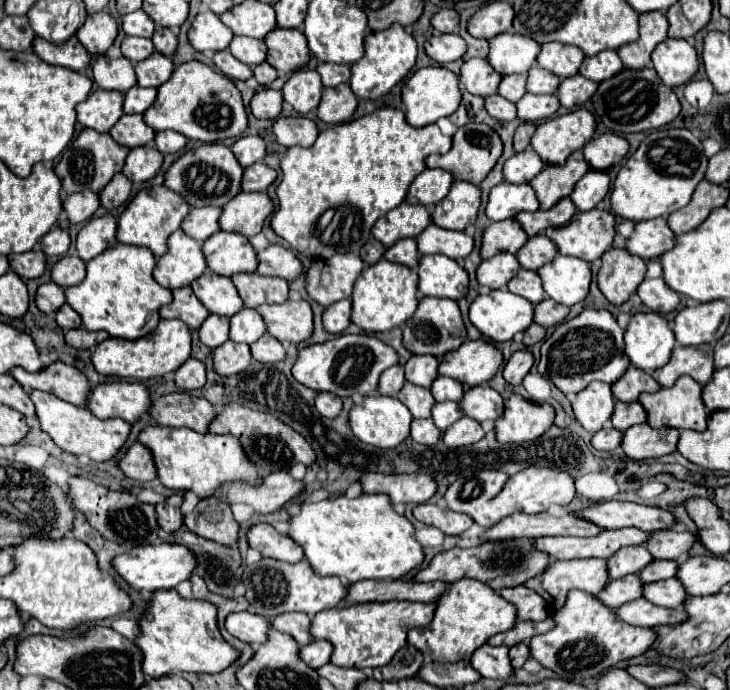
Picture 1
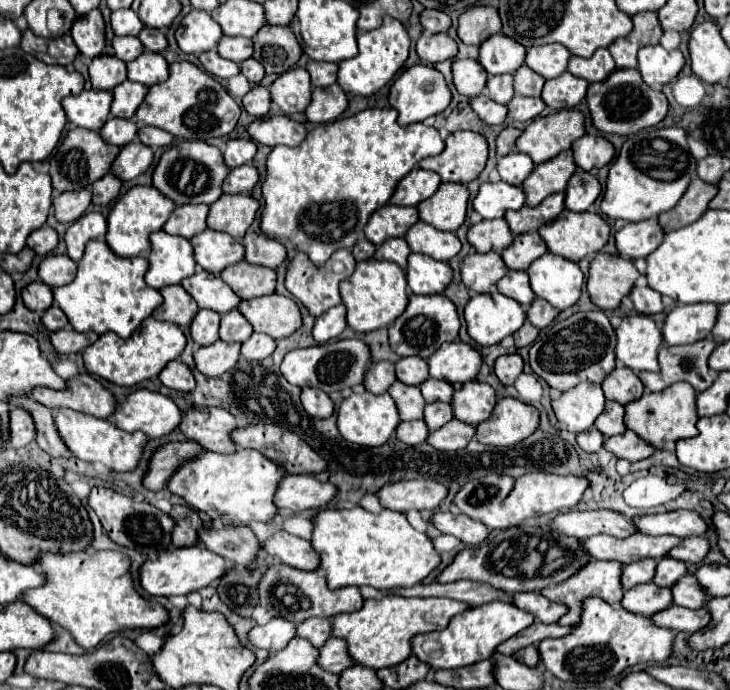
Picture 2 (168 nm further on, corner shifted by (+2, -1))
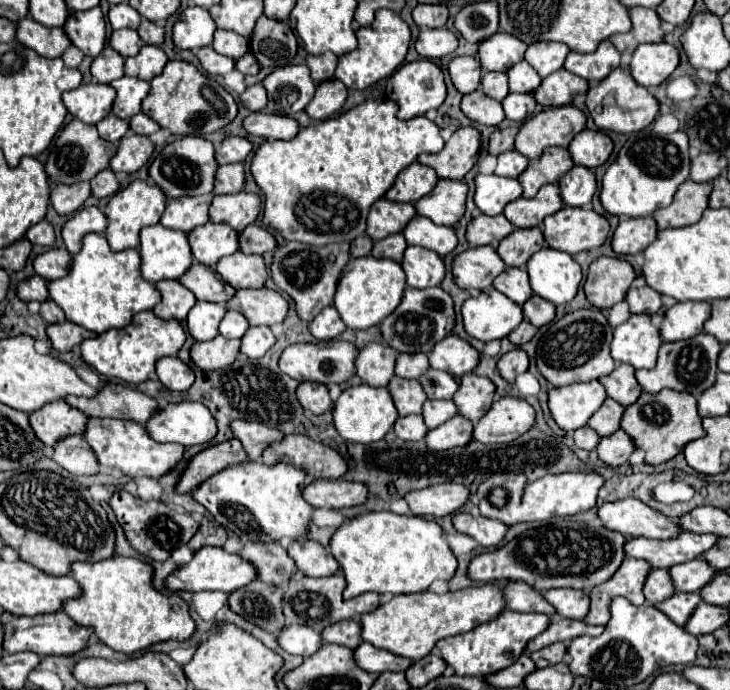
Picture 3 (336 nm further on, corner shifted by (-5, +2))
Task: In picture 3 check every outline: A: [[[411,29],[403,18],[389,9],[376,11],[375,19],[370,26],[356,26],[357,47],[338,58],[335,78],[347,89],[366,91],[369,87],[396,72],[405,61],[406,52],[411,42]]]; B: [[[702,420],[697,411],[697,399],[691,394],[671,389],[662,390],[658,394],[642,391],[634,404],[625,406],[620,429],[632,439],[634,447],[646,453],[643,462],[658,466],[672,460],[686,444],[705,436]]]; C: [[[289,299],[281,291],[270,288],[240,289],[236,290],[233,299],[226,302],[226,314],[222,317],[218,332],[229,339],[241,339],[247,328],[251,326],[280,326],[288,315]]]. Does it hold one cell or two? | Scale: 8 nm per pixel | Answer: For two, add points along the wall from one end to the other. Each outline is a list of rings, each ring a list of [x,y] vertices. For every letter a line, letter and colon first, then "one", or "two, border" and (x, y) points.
A: one
B: one
C: two, border (227, 310), (233, 309), (241, 313), (251, 324)

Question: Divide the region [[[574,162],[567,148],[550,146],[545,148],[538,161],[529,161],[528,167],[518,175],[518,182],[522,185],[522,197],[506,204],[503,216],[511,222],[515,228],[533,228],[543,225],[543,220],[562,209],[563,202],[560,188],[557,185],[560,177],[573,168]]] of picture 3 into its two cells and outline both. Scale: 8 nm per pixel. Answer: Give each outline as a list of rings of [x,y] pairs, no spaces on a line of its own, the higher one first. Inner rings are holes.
[[[550,146],[545,148],[538,161],[529,161],[528,167],[518,175],[522,185],[522,197],[534,198],[543,184],[558,183],[560,177],[573,168],[574,162],[567,148]]]
[[[557,183],[543,184],[534,198],[520,197],[506,204],[503,216],[515,228],[533,228],[543,225],[543,220],[562,209],[563,202]]]

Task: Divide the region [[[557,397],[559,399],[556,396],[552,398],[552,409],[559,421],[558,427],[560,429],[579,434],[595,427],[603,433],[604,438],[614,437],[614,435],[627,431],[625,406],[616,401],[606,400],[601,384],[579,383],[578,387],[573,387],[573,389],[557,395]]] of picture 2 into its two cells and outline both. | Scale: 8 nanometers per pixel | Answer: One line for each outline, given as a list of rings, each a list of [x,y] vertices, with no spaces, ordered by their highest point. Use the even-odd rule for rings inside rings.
[[[579,383],[578,387],[573,387],[573,389],[557,395],[557,397],[559,399],[556,396],[552,398],[552,409],[559,421],[558,427],[571,433],[579,434],[583,433],[583,431],[589,431],[595,426],[595,420],[605,409],[606,398],[601,384]]]
[[[606,400],[605,409],[595,420],[594,427],[603,433],[604,438],[614,437],[627,431],[625,420],[625,406],[616,401]]]

